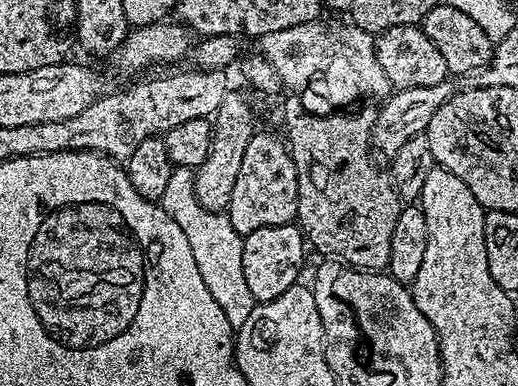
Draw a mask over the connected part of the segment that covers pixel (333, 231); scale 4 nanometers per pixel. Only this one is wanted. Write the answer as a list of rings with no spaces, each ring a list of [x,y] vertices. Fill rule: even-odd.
[[[294,97],[288,99],[286,112],[282,115],[283,121],[286,122],[284,139],[296,165],[298,178],[296,223],[302,228],[307,244],[311,248],[315,247],[322,257],[333,256],[335,260],[345,263],[348,267],[356,267],[360,271],[385,272],[392,251],[392,229],[396,225],[396,217],[402,211],[403,204],[390,184],[389,174],[374,164],[370,130],[374,128],[375,112],[371,110],[358,111],[355,115],[346,115],[350,113],[310,115],[298,99]],[[334,187],[342,187],[335,199]]]

